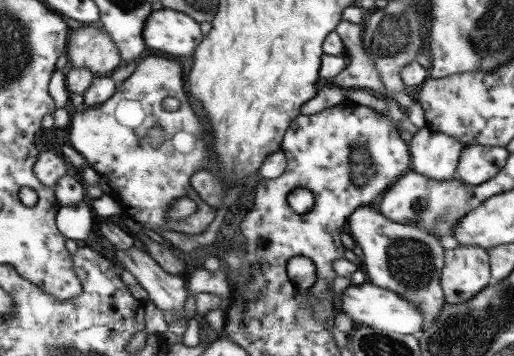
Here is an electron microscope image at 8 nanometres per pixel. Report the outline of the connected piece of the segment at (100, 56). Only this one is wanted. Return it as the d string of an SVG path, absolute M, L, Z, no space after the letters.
M79 28L69 40L67 59L71 68L83 67L93 73L107 73L124 65L118 45L105 29Z

